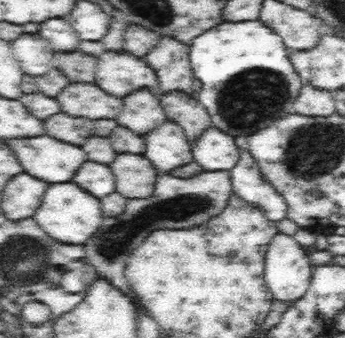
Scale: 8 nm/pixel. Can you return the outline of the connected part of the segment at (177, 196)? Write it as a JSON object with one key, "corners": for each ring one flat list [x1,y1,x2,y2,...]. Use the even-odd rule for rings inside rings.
{"corners":[[206,172,193,178,179,178,173,174,161,174,155,183,149,198,140,201,128,201,124,213,112,219,104,219,102,227,90,241,84,245,87,263,90,263,98,279,108,282,118,293,128,295,130,285,126,283,126,265,122,263,124,253,132,253,154,229,174,229,174,227,192,227,198,223,211,222,214,215,222,212,226,197,233,192,228,172]]}

